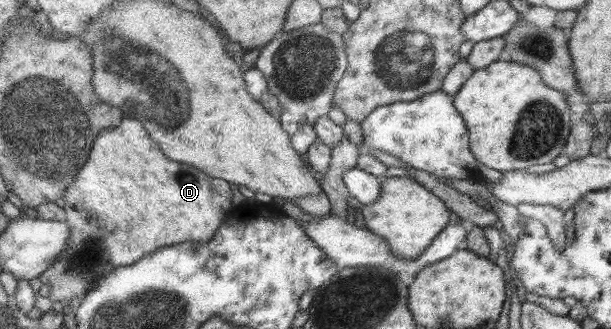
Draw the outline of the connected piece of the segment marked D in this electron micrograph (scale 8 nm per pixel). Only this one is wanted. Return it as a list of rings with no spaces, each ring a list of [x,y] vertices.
[[[126,116],[121,119],[120,123],[118,123],[112,131],[100,131],[100,133],[98,133],[98,137],[96,137],[96,141],[94,141],[94,147],[92,147],[92,151],[90,151],[88,161],[82,165],[82,169],[79,169],[72,183],[68,185],[62,199],[64,200],[64,206],[61,208],[65,213],[64,223],[67,226],[69,237],[68,240],[66,240],[66,246],[62,248],[62,252],[56,256],[56,260],[52,260],[52,264],[38,275],[38,281],[40,281],[41,285],[48,285],[48,289],[50,289],[50,291],[48,291],[48,300],[50,300],[52,304],[57,301],[62,304],[62,306],[78,304],[81,298],[91,289],[92,283],[96,283],[98,279],[102,279],[102,275],[108,275],[110,271],[114,271],[114,267],[132,265],[132,263],[138,261],[142,255],[154,253],[156,249],[166,247],[166,245],[184,242],[206,243],[210,237],[214,236],[216,229],[221,225],[224,217],[226,217],[227,211],[232,208],[230,203],[232,193],[230,191],[230,185],[226,181],[222,179],[212,179],[212,177],[208,177],[208,175],[204,175],[204,173],[196,171],[196,169],[190,165],[168,161],[168,159],[158,151],[158,147],[154,145],[153,139],[150,138],[145,127],[141,124],[141,119]]]

